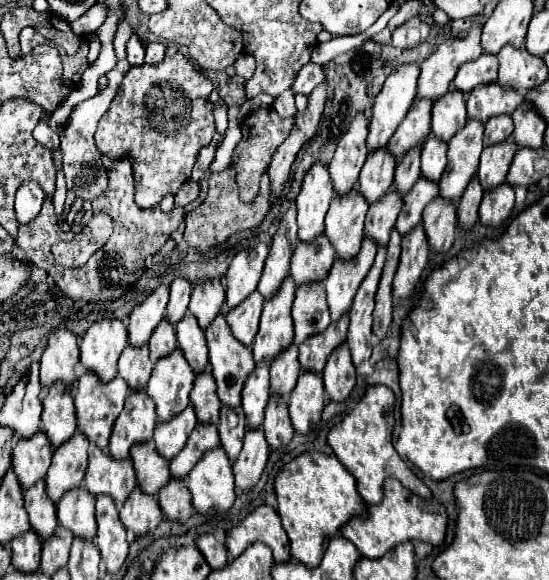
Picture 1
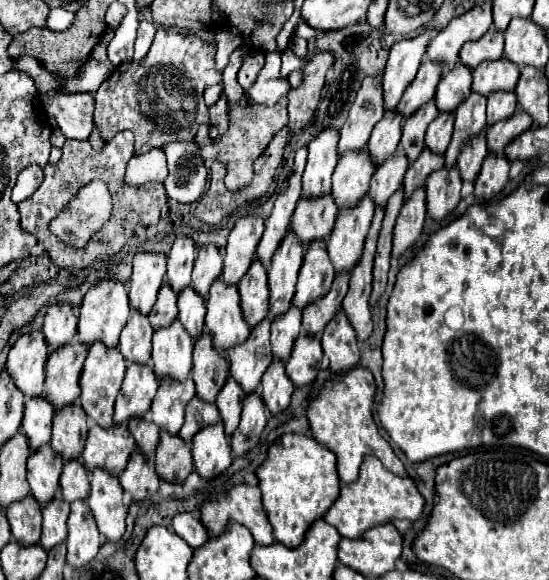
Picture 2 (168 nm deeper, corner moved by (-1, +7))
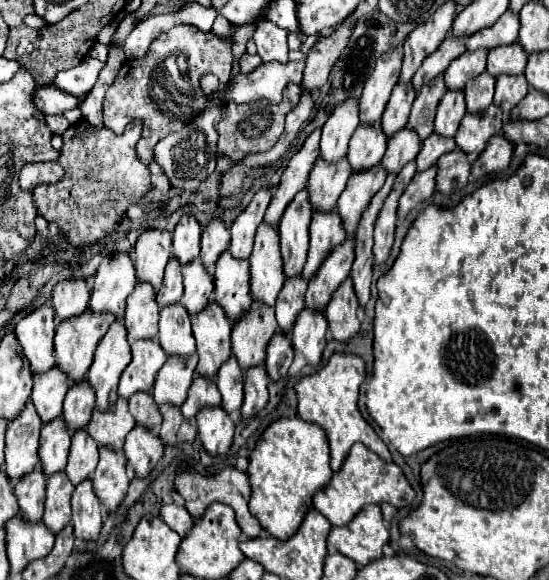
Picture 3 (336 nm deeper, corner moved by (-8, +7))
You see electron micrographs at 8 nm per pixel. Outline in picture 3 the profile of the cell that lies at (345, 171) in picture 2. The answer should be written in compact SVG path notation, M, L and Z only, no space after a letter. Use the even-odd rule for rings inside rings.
M357 128L349 142L347 160L353 170L367 170L381 162L387 150L387 136L383 128Z

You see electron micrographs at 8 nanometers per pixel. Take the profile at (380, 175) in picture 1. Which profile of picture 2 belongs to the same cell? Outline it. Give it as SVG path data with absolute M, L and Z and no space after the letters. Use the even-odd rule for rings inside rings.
M386 112L386 116L376 124L376 128L368 140L368 146L366 146L374 166L380 166L380 162L388 160L388 156L394 156L400 136L402 136L400 114Z

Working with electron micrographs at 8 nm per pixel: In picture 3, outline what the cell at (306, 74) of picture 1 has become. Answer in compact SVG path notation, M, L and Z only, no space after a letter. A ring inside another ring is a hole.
M269 20L259 22L255 36L253 36L255 44L257 44L257 54L261 56L263 62L275 60L275 62L287 62L287 30L275 26Z

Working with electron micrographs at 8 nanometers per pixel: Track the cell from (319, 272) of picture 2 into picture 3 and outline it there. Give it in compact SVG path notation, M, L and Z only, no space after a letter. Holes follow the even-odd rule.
M313 212L309 226L309 252L303 266L303 276L311 280L315 270L327 258L327 254L345 240L345 228L341 216L335 212Z

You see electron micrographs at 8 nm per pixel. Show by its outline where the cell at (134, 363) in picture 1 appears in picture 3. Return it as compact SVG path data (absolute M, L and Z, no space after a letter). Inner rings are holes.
M137 282L135 292L131 292L131 298L127 298L123 322L131 342L157 338L159 306L155 302L155 290L151 290L151 284Z

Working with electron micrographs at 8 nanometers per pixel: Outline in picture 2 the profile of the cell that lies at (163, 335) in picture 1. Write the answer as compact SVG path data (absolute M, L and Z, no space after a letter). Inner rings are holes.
M164 284L158 292L158 302L152 308L152 312L148 314L148 320L152 324L152 328L168 328L178 316L178 308L176 308L176 294L172 292L172 288L168 284Z

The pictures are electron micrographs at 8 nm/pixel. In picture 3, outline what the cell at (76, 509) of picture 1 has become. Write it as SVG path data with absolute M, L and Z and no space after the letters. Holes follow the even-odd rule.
M79 428L79 432L73 432L71 436L71 448L69 448L65 474L69 476L73 484L79 484L91 476L95 466L97 466L97 444L95 440L91 440L85 428Z

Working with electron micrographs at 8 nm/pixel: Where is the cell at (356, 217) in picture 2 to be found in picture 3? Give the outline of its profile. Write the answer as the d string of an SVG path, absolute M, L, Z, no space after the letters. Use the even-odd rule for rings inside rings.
M377 164L375 168L371 168L371 172L353 172L351 180L347 180L343 196L339 196L337 212L343 218L343 226L349 238L355 238L359 218L367 208L369 200L373 198L373 194L383 186L385 176L387 172L383 172L383 166Z

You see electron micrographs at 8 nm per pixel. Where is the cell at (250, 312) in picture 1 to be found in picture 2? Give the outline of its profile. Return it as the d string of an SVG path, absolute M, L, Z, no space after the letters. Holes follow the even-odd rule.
M256 258L246 272L246 276L240 280L240 306L244 312L244 320L250 328L254 328L258 322L264 320L268 312L268 280L266 280L266 268Z

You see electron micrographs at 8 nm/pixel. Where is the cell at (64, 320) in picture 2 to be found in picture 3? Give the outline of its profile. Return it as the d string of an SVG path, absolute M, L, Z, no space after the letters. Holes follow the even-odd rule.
M79 278L79 280L61 280L57 282L57 286L53 288L53 308L59 320L65 318L73 318L79 316L87 304L89 304L89 288L87 288L87 280Z

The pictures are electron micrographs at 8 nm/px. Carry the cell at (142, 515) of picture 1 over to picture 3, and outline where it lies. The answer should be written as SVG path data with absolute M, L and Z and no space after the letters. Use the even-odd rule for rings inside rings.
M139 424L127 434L125 448L127 460L133 464L135 476L145 478L157 460L163 454L163 442L155 432L147 432L147 428L139 428Z

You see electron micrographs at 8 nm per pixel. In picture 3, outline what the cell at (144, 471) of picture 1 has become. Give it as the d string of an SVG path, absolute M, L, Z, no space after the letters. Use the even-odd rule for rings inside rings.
M137 392L135 396L131 396L129 412L133 414L137 424L149 430L157 430L161 426L161 412L149 392Z

